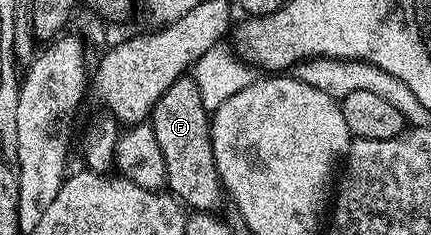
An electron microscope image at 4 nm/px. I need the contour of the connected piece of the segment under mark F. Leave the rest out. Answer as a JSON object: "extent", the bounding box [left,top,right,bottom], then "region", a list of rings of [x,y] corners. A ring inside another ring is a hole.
{"extent":[149,78,225,213],"region":[[[180,78],[173,82],[173,86],[169,86],[169,90],[165,90],[165,94],[161,94],[155,103],[155,111],[151,113],[149,123],[165,158],[166,187],[188,209],[214,213],[215,207],[225,200],[225,189],[219,182],[213,158],[209,111],[202,102],[197,82],[192,78]]]}

